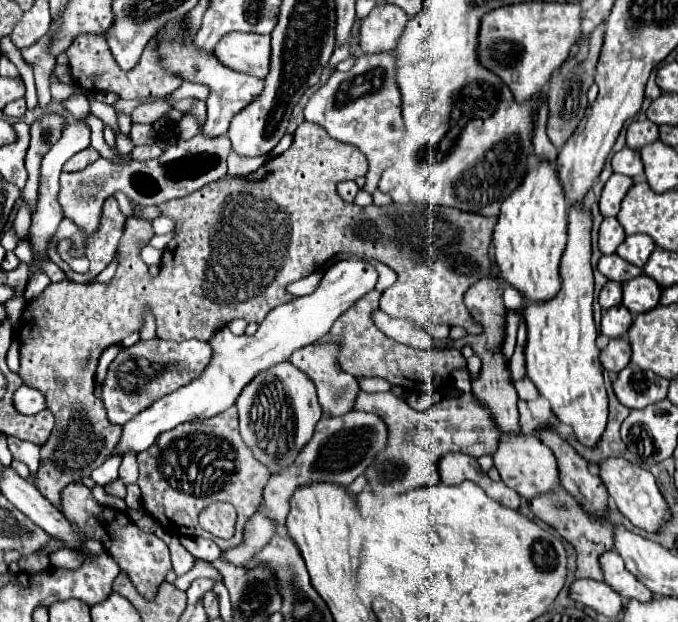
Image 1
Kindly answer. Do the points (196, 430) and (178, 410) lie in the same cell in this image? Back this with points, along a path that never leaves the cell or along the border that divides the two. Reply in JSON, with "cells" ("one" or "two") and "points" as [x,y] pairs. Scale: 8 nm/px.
{"cells":"two","points":[[154,443],[162,433],[176,429],[178,425],[183,425],[190,421],[210,419],[210,417],[215,417],[229,408]]}

